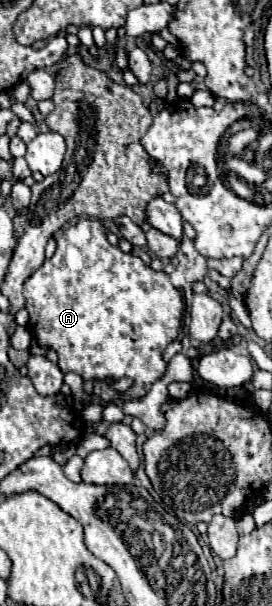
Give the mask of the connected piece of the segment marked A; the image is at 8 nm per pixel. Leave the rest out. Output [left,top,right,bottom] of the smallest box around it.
[23,218,183,398]

